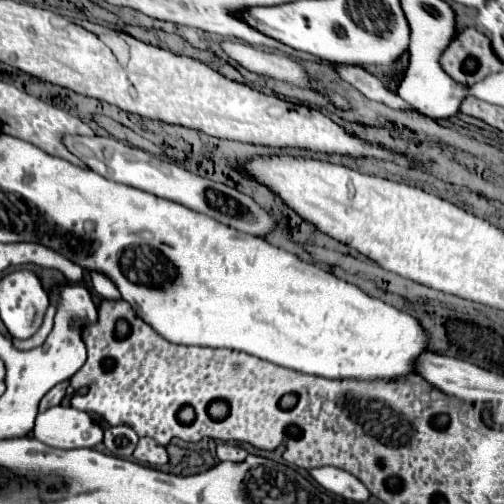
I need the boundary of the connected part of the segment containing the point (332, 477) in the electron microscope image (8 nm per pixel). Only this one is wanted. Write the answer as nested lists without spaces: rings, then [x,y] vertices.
[[[316,467],[310,469],[310,475],[326,489],[332,491],[344,499],[364,503],[370,497],[370,491],[362,485],[360,479],[356,479],[352,473],[338,469],[338,467]]]

